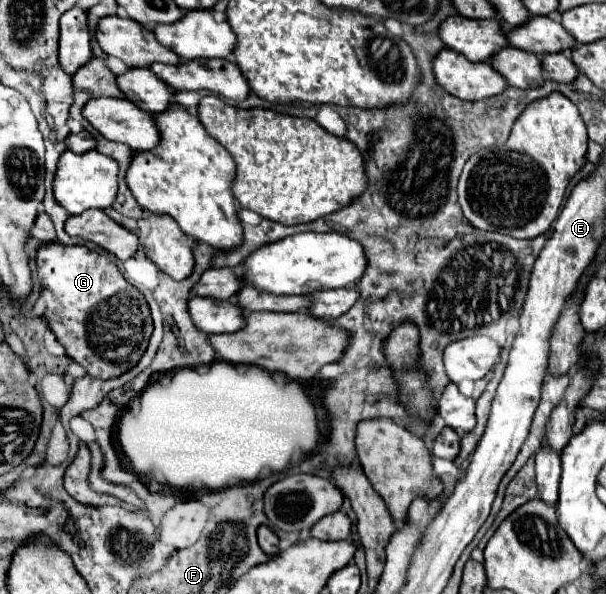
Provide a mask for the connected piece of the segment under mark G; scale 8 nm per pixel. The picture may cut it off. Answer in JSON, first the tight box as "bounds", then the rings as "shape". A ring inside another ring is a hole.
{"bounds":[37,242,153,380],"shape":[[[53,242],[37,250],[37,268],[43,286],[41,296],[47,304],[45,316],[49,318],[49,328],[63,344],[71,360],[81,364],[89,376],[101,380],[117,378],[137,366],[149,346],[149,338],[153,332],[151,310],[149,304],[145,306],[145,296],[121,276],[119,268],[113,260],[109,260],[109,256],[97,254],[87,246],[61,246],[59,242]]]}

